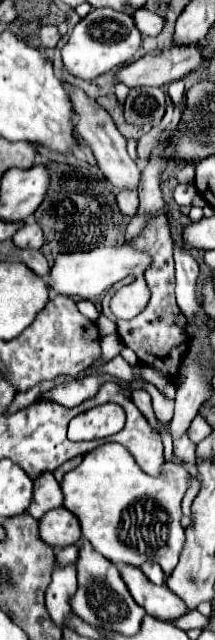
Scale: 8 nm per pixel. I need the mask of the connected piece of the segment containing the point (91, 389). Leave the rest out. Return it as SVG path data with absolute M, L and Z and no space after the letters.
M90 374L84 376L80 380L72 380L72 382L64 382L64 384L56 384L54 388L42 392L36 402L54 402L66 408L74 408L84 400L90 400L98 394L100 386L106 382L118 382L116 376L112 374Z

